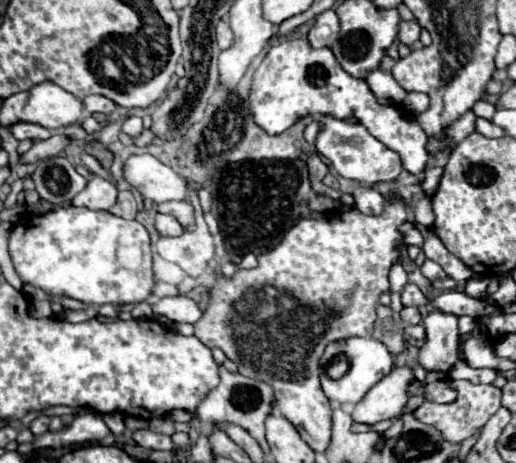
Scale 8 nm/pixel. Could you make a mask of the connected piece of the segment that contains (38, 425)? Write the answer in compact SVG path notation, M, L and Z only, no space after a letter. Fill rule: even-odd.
M38 415L38 417L32 421L30 431L32 431L34 435L42 435L42 433L48 431L48 423L50 423L50 417L48 417L48 415Z

